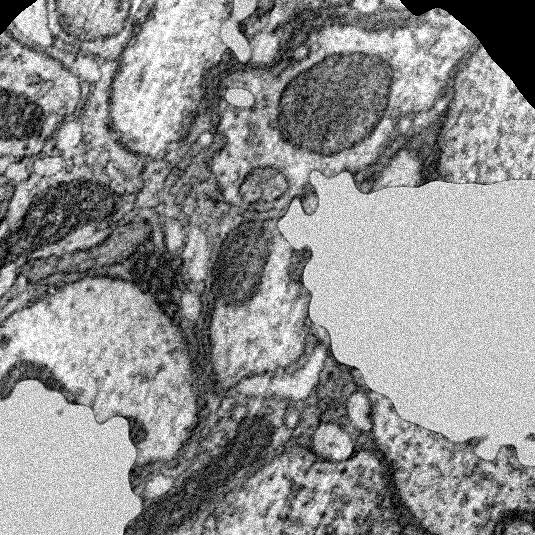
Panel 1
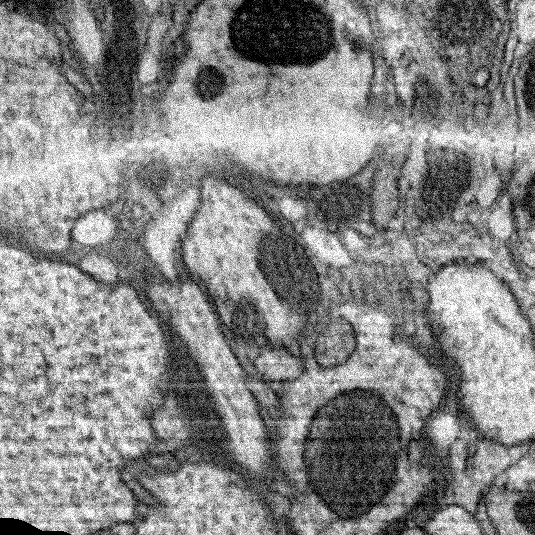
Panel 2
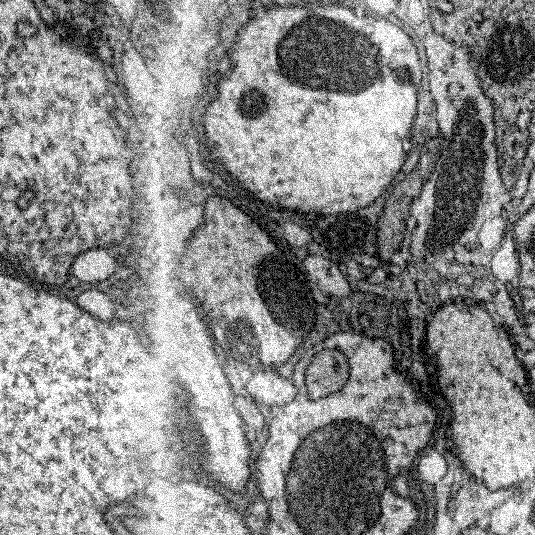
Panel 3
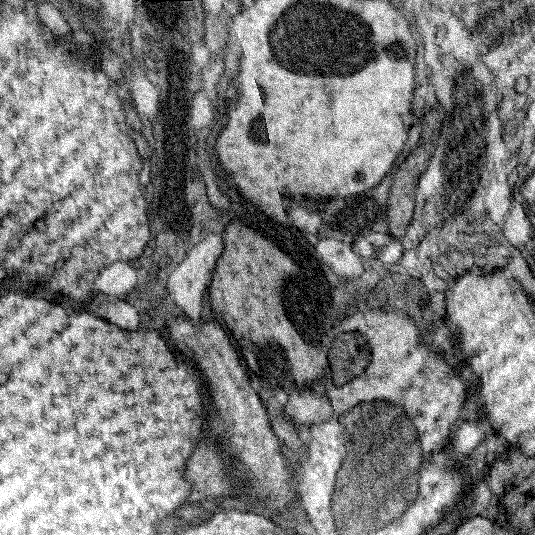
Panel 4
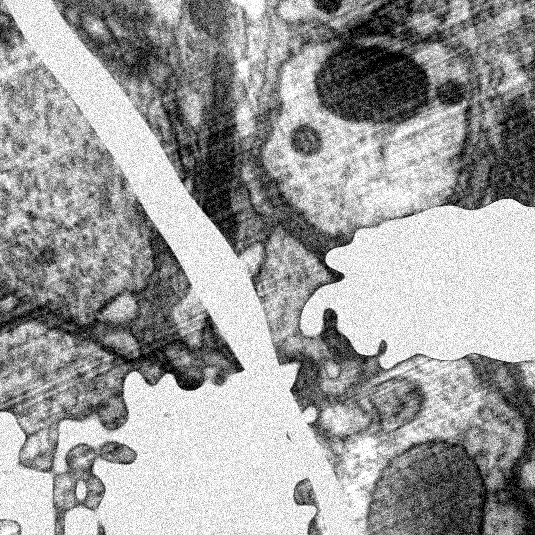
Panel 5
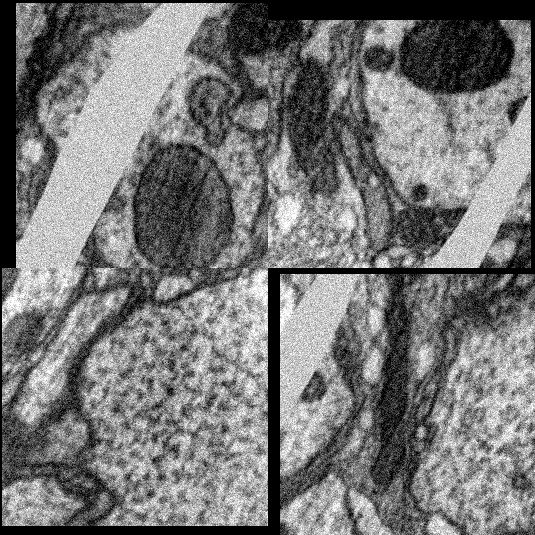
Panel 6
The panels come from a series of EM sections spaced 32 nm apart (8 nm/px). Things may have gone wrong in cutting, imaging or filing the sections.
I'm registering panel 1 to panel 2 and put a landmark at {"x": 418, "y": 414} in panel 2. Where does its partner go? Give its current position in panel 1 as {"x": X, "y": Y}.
{"x": 264, "y": 77}

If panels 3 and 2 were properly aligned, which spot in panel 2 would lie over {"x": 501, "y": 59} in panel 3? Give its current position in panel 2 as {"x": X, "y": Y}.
{"x": 455, "y": 18}

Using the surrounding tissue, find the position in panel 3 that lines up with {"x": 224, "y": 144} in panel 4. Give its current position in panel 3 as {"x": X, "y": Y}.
{"x": 213, "y": 114}

